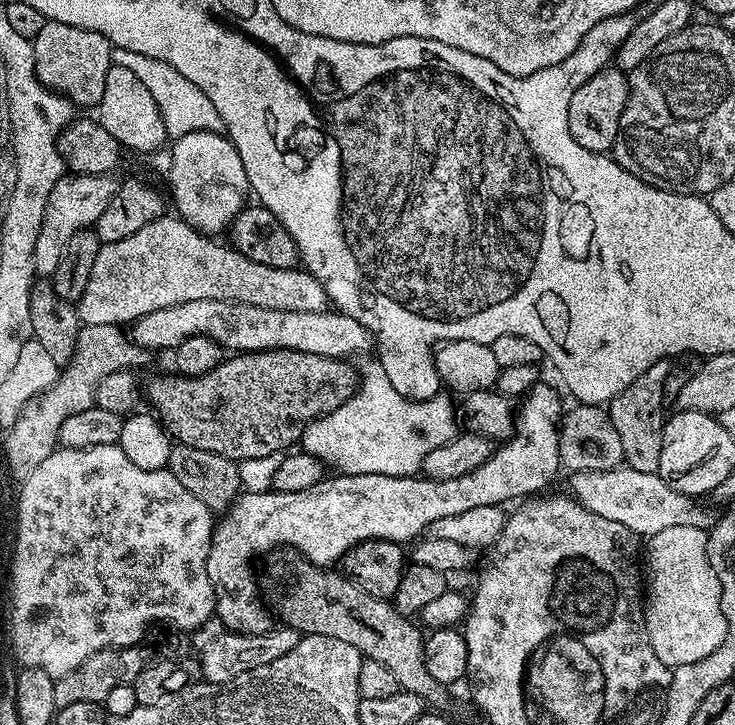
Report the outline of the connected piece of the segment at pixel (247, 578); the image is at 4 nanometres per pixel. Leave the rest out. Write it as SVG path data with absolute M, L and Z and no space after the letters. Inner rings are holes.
M547 382L535 384L526 398L529 400L521 412L519 409L514 434L478 470L470 470L462 478L430 480L419 475L332 474L310 486L310 490L294 494L241 491L215 521L210 554L206 558L206 570L216 595L215 619L220 619L230 632L273 631L273 617L262 599L257 573L252 573L255 556L263 557L277 548L293 548L312 564L332 566L335 560L343 561L344 555L363 540L393 540L403 545L404 540L412 542L423 537L438 518L450 518L477 506L504 506L507 500L519 501L540 494L535 492L542 491L562 468L562 407L559 394Z

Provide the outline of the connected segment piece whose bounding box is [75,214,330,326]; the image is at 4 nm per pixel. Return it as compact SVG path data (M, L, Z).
M165 214L150 222L150 226L142 226L142 230L130 234L130 238L122 238L122 242L101 244L98 258L94 258L94 270L90 270L90 282L86 282L86 290L75 305L81 325L128 326L154 310L202 298L233 300L236 304L260 306L275 312L323 312L329 307L328 293L312 277L311 272L256 264L246 259L241 252L227 252L222 245L215 244L212 240L215 239L196 231L185 220L180 219L179 215Z

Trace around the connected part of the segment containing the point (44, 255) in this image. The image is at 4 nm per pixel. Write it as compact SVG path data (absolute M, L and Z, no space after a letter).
M66 174L50 190L50 198L46 198L46 210L42 214L42 226L38 230L38 238L32 251L32 267L35 275L50 278L54 270L58 270L58 261L62 258L65 247L74 234L91 229L96 219L110 206L110 198L114 198L118 184L112 181L111 175L77 176Z

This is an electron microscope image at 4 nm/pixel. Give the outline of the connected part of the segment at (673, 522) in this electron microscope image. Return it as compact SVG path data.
M627 466L611 468L609 472L573 472L567 477L571 495L586 510L622 522L638 538L651 538L670 530L670 526L694 526L711 529L714 516L693 497L674 490L655 472L643 472Z

